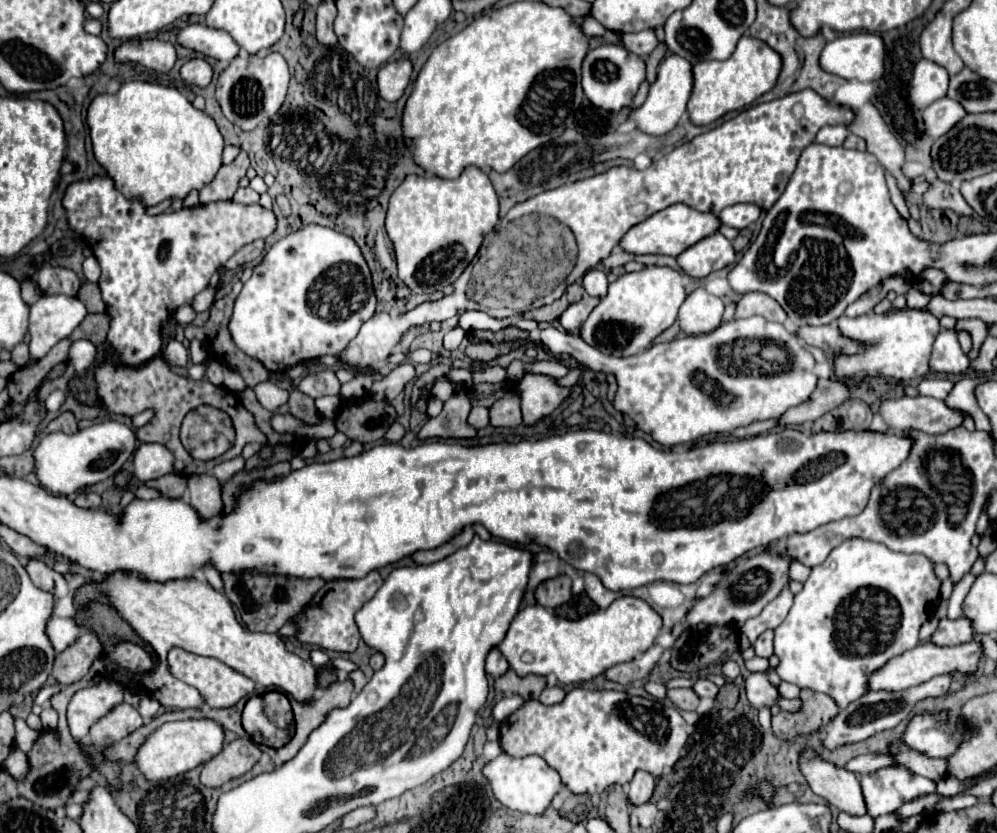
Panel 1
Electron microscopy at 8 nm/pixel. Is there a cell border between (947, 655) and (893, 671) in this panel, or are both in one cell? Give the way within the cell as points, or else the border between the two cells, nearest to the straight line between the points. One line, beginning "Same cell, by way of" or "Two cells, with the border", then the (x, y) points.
Same cell, by way of (921, 657)

